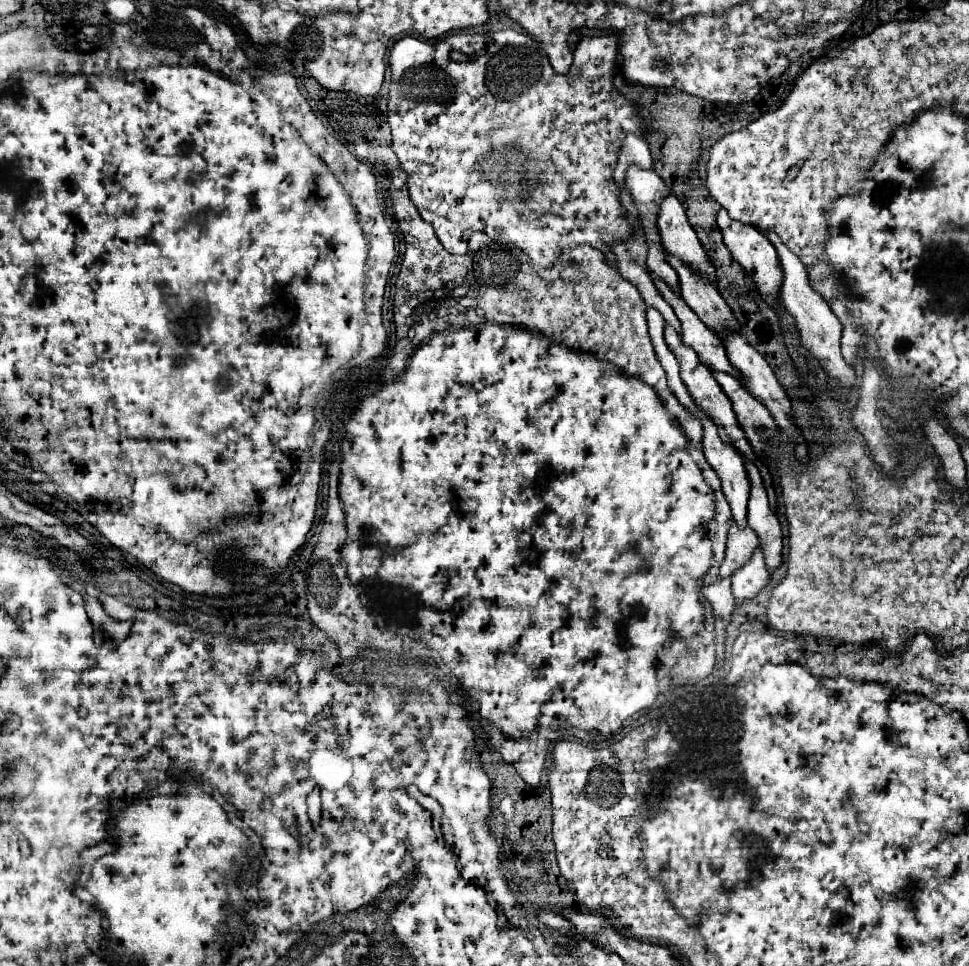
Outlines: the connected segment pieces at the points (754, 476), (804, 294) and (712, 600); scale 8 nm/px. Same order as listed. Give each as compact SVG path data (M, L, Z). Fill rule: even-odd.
M743 457L743 461L745 461L745 467L747 467L749 481L751 481L747 523L751 525L751 529L755 529L759 541L763 543L767 569L773 571L775 567L781 565L781 551L783 551L781 525L779 525L775 513L769 507L767 493L765 493L765 487L763 487L763 481L761 481L761 475L759 475L757 467L745 457Z
M757 227L757 231L761 235L765 235L773 243L773 247L777 251L777 257L779 257L779 263L781 263L781 269L783 269L783 283L781 283L779 301L795 317L799 333L801 333L801 343L809 349L809 353L813 357L819 359L819 363L823 365L823 369L831 377L835 377L841 385L853 385L855 383L855 371L853 371L853 367L849 367L845 363L845 359L841 355L841 347L839 347L839 341L841 341L841 323L839 323L839 319L829 309L829 305L825 303L825 299L809 285L809 275L807 275L805 265L801 263L801 259L795 253L791 253L785 247L785 243L779 239L779 235L773 233L773 231L765 231L761 227Z
M723 577L723 579L703 585L703 595L707 603L711 605L715 619L727 623L735 605L735 597L731 593L731 577Z

